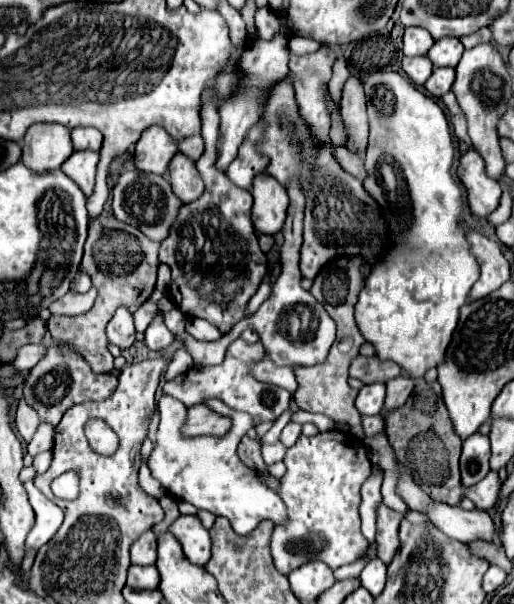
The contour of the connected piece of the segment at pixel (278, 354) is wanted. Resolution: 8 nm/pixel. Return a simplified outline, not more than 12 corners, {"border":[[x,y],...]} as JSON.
{"border":[[304,194],[288,218],[270,298],[234,328],[254,328],[276,366],[316,366],[336,338],[300,286]]}

